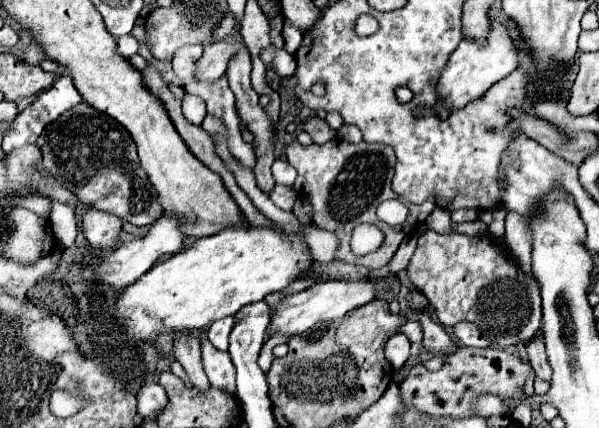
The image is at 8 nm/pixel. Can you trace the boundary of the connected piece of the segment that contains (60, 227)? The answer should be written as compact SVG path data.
M52 201L52 205L54 205L54 217L50 219L52 233L64 247L70 247L76 239L76 229L78 229L74 209L56 201Z

